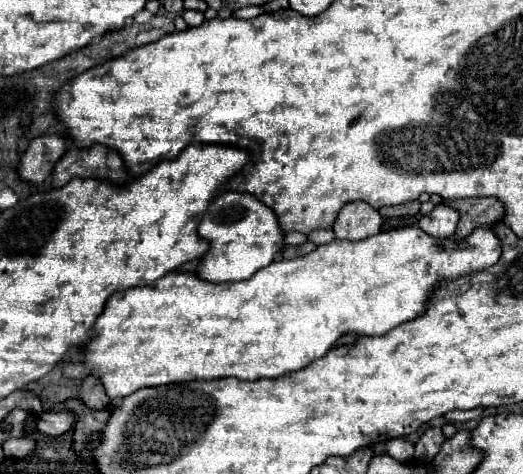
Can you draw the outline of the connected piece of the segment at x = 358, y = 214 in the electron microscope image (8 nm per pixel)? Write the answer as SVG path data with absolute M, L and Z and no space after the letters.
M349 202L337 214L333 232L339 240L363 240L381 230L381 214L365 202Z

